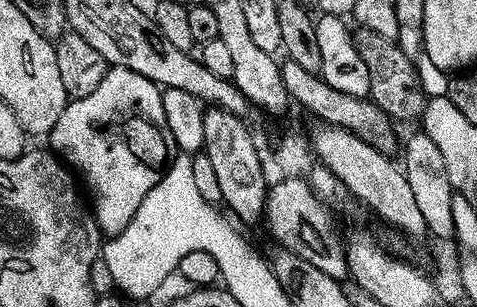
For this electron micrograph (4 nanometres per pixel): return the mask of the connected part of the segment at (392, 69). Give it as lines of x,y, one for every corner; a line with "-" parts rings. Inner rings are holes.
356,27
353,35
357,54
361,54
365,67
369,69
370,101
378,105
392,121
418,121
423,115
425,95
419,84
416,61
407,56
405,50
401,50
399,43
385,34
376,34
374,30

